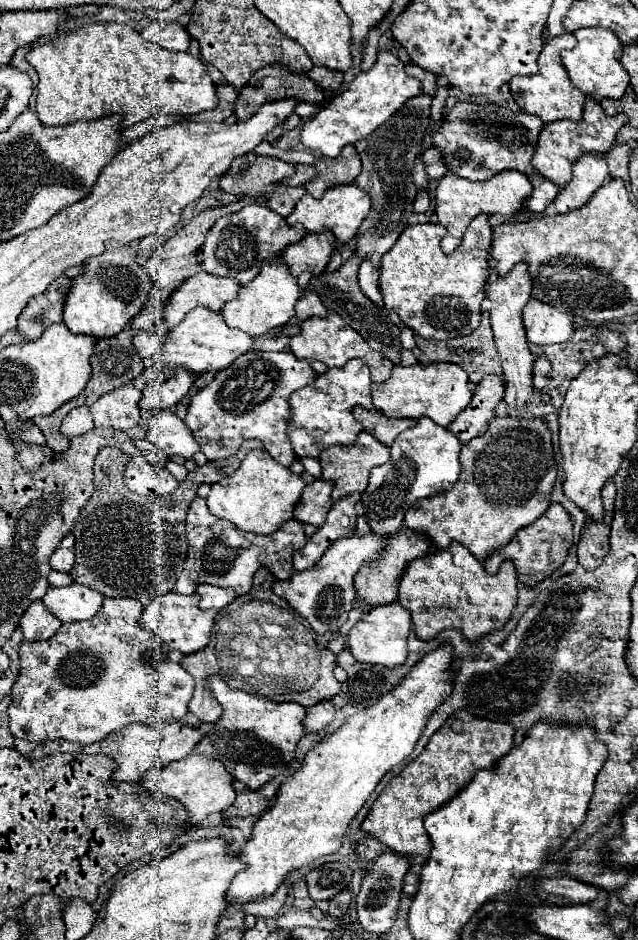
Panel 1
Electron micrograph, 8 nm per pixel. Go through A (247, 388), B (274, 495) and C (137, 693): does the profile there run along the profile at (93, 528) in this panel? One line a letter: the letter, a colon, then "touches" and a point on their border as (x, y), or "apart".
A: touches (219, 459)
B: touches (221, 479)
C: touches (122, 597)

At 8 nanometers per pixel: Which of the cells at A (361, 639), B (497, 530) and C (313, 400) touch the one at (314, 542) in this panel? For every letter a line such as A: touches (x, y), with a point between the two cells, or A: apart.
A: apart
B: apart
C: apart

